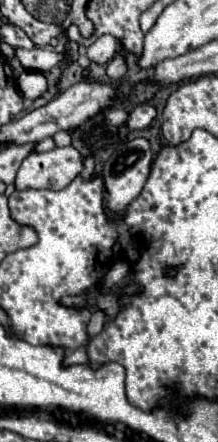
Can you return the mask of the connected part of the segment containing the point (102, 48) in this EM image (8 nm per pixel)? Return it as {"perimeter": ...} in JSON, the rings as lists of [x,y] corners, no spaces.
{"perimeter":[[[109,34],[97,38],[89,48],[87,48],[87,56],[91,62],[97,62],[97,64],[107,64],[117,52],[117,40]]]}

